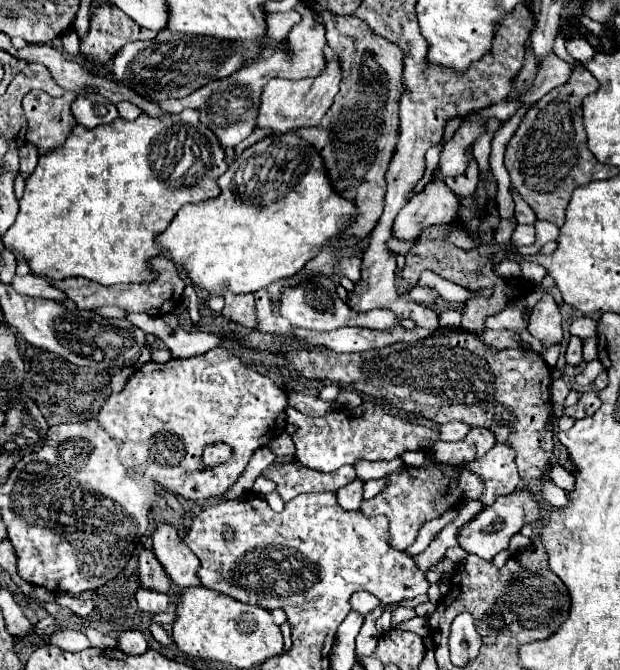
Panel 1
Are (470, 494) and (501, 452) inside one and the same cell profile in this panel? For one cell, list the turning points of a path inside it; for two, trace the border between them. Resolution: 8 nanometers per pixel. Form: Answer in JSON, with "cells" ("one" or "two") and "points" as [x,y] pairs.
{"cells":"two","points":[[461,468],[470,468],[472,469],[472,471],[474,471],[474,473],[479,473],[484,478],[485,489],[483,492],[483,498],[481,502]]}

